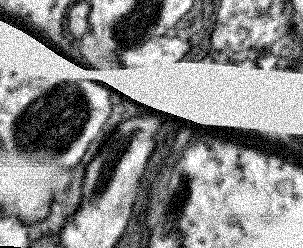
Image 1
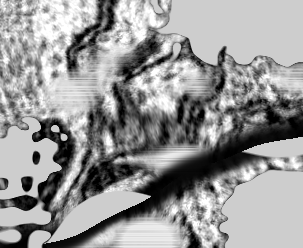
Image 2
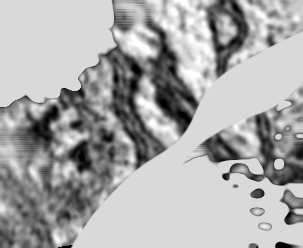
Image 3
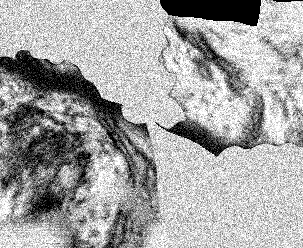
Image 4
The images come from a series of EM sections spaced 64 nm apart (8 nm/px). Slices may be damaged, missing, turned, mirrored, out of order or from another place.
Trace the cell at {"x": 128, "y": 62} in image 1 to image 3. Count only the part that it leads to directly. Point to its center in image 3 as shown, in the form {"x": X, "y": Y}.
{"x": 123, "y": 23}

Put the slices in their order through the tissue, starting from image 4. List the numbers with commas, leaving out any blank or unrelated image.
4, 3, 2, 1

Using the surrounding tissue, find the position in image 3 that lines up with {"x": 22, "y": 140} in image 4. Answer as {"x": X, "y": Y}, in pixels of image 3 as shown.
{"x": 37, "y": 117}

